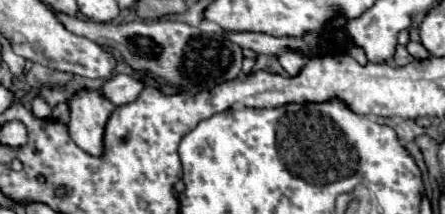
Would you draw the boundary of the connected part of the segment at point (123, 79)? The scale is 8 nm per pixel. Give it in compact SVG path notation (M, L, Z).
M115 74L111 80L105 82L105 86L101 88L101 92L115 104L115 106L121 106L121 104L127 104L127 102L133 102L139 92L143 90L143 82L139 82L137 78L129 76L129 74Z

